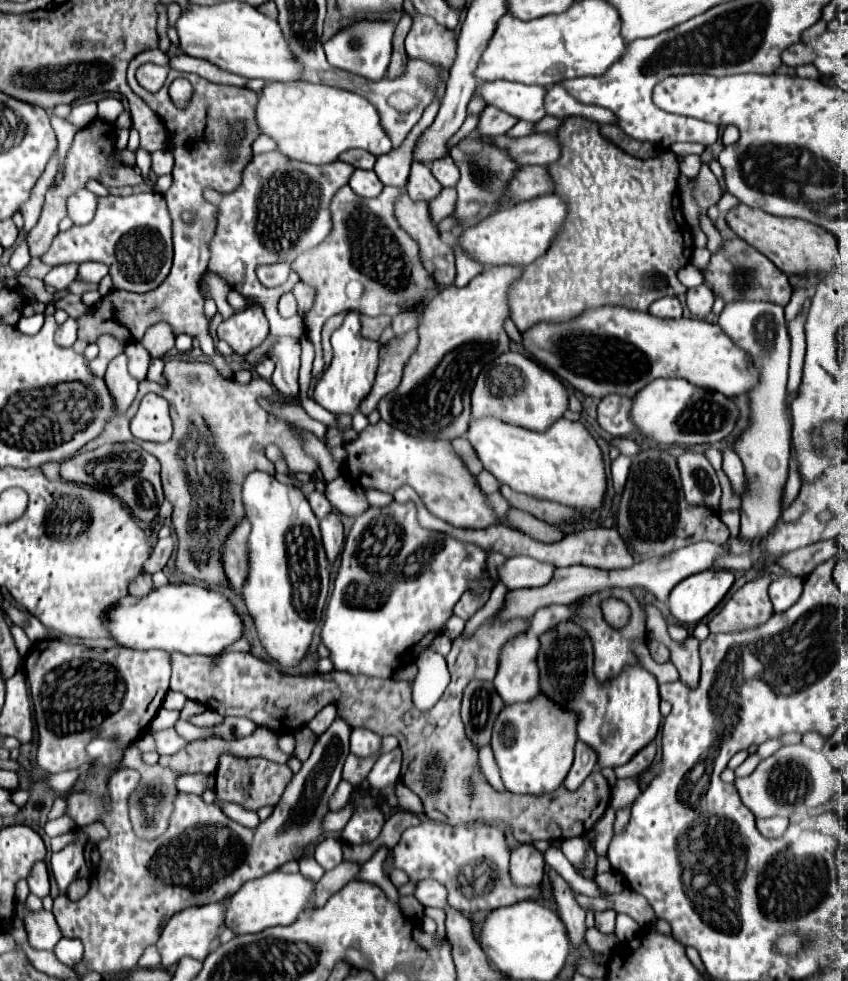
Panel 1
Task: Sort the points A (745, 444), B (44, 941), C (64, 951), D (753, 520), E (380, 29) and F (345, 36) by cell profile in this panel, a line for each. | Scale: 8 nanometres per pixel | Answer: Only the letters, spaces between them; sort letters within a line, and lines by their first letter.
A D
B
C
E F

